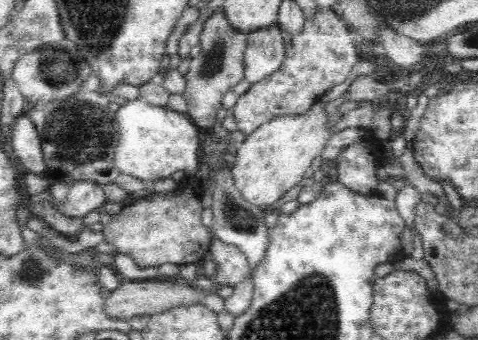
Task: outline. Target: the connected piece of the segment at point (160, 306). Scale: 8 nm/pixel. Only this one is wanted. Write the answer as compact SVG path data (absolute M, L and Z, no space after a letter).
M130 281L119 284L109 292L110 296L104 299L104 313L114 320L129 321L133 316L154 315L163 311L171 310L180 306L189 306L193 303L200 303L200 297L188 284L171 284L170 282L160 283L144 281Z

